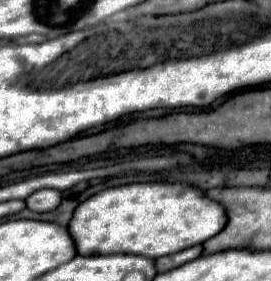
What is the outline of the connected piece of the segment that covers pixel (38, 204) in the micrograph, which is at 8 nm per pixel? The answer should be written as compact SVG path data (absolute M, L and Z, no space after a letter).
M37 190L27 200L27 208L33 212L51 212L61 204L59 190Z

